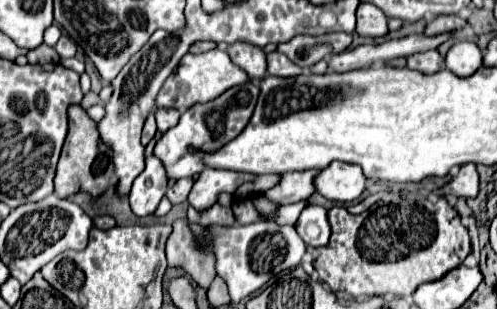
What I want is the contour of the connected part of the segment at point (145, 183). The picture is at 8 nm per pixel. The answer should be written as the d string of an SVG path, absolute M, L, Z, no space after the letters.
M154 137L151 143L146 145L147 167L133 181L133 187L129 193L131 209L139 217L155 213L157 205L161 203L161 199L165 197L165 193L169 189L169 177L165 177L165 167L161 165L161 161L157 161L157 157L153 157L153 147L155 147L156 142Z

